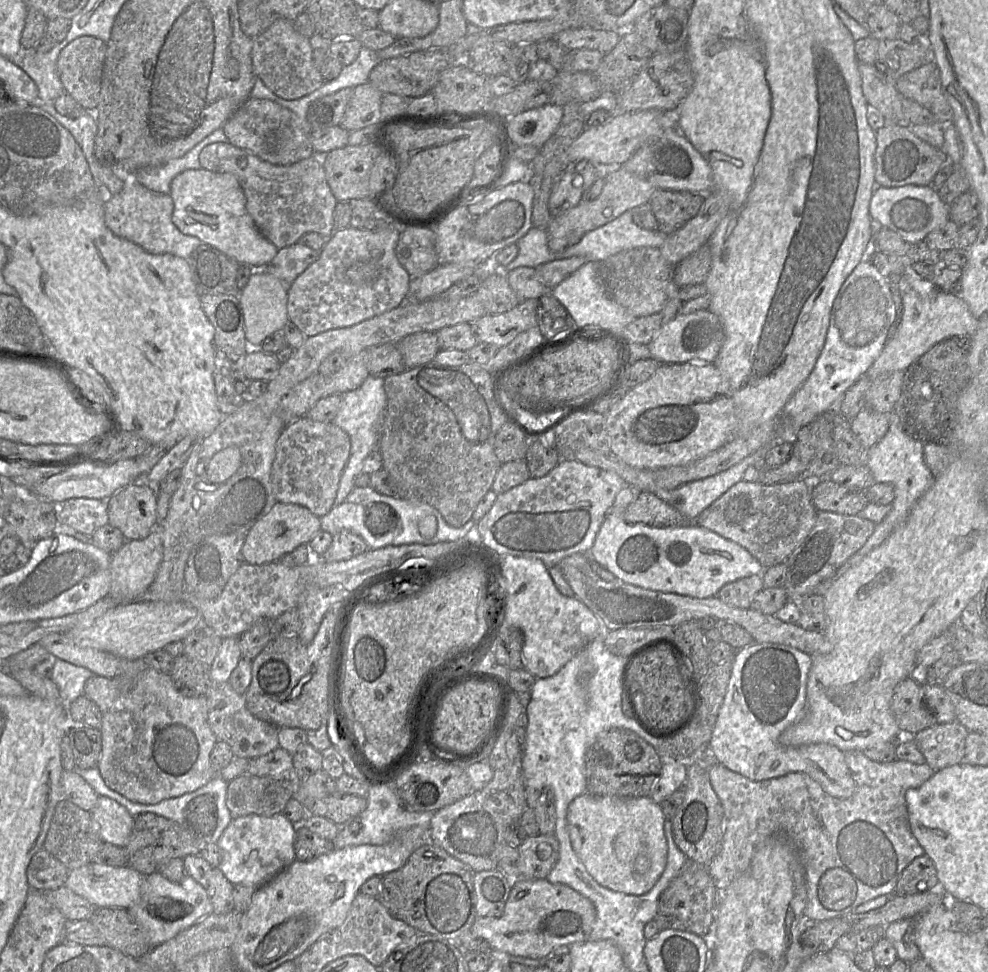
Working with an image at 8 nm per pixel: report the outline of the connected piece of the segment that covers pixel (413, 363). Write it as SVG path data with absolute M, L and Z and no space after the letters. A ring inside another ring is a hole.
M417 332L396 343L407 369L425 365L434 360L441 350L435 332Z

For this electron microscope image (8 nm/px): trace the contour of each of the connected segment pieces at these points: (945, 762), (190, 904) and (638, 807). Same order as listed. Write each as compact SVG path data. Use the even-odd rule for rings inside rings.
M959 722L936 724L915 734L913 740L935 771L962 762L970 731Z
M160 871L144 877L138 902L127 909L142 928L152 947L156 947L190 928L213 913L207 889L185 874L179 882L171 882Z
M583 793L567 810L572 848L589 874L613 891L642 895L660 878L667 858L664 814L660 804L649 796L621 798Z

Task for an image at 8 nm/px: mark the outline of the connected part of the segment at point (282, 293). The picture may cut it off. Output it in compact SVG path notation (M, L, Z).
M265 269L254 270L247 285L238 292L244 316L245 337L251 348L259 348L264 339L282 330L288 322L288 286Z

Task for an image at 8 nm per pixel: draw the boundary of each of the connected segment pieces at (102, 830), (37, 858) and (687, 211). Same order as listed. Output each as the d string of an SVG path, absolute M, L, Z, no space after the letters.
M99 796L90 813L103 842L125 848L135 817L115 800L105 796Z
M42 848L32 857L27 867L27 880L31 889L51 891L64 886L68 868Z
M657 189L648 204L657 220L657 231L669 235L694 217L701 208L705 194Z

